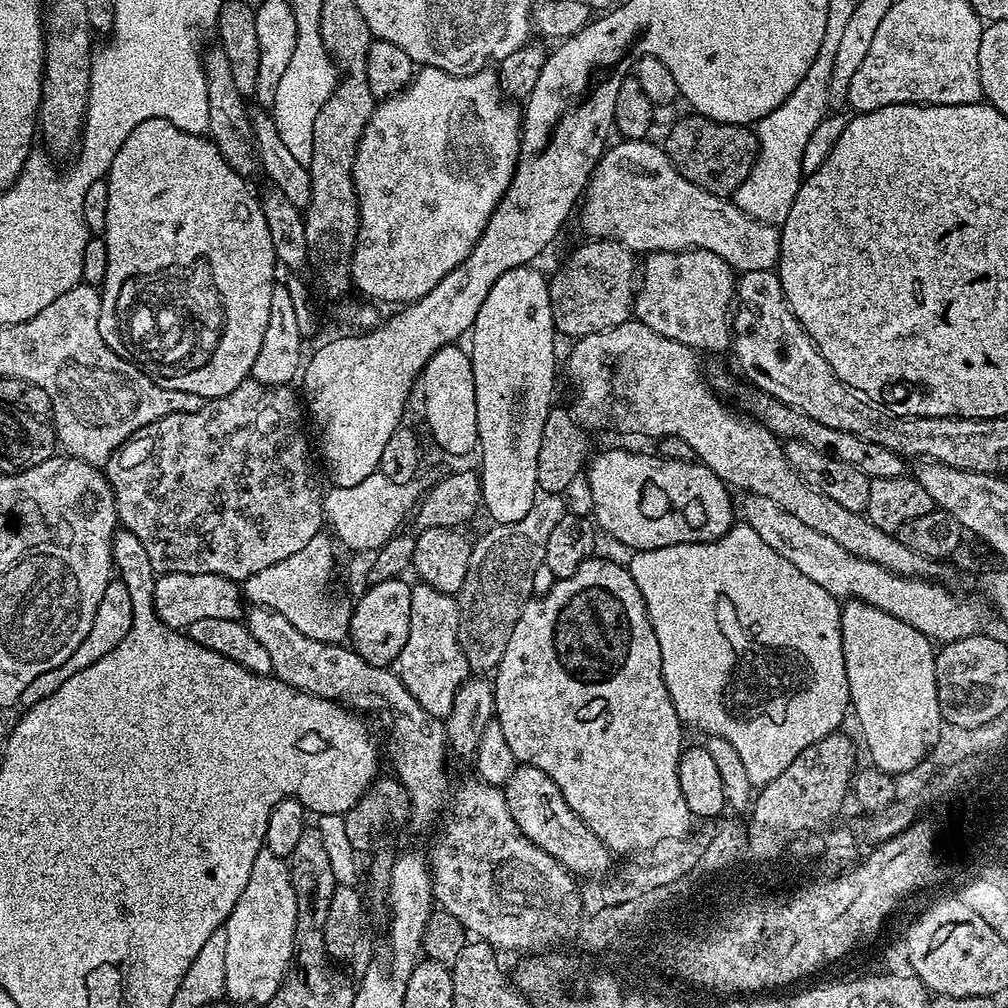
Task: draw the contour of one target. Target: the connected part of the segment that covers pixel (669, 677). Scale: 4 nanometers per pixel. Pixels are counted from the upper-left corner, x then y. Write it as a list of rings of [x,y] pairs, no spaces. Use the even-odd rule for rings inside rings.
[[[743,522],[733,523],[726,534],[716,540],[694,542],[693,544],[679,544],[678,546],[662,546],[654,550],[636,552],[626,566],[628,573],[634,578],[638,590],[644,599],[648,617],[652,623],[654,634],[658,638],[658,650],[662,658],[662,678],[670,698],[674,702],[674,710],[678,714],[681,725],[693,724],[696,728],[708,732],[709,737],[721,736],[738,750],[742,763],[746,765],[746,774],[750,774],[750,782],[754,786],[763,786],[774,782],[806,746],[814,746],[822,738],[837,731],[841,727],[844,715],[849,715],[850,701],[848,698],[848,679],[846,678],[846,662],[842,654],[842,630],[840,629],[841,601],[831,596],[818,582],[812,582],[786,558],[782,558],[754,530]]]

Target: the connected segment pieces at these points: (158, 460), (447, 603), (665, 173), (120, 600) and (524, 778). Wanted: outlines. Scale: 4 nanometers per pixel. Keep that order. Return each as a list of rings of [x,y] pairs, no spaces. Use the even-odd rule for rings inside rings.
[[[243,380],[234,390],[230,390],[230,394],[219,396],[217,400],[207,401],[198,410],[193,412],[179,412],[178,414],[170,414],[166,418],[158,418],[158,422],[150,422],[150,426],[146,426],[142,430],[138,430],[131,438],[124,441],[120,445],[118,451],[109,458],[106,465],[106,475],[112,486],[112,493],[116,498],[116,513],[121,525],[127,531],[134,534],[134,538],[138,538],[138,542],[142,542],[142,556],[147,560],[153,573],[163,574],[166,572],[181,572],[182,574],[218,574],[225,576],[237,582],[249,580],[254,574],[258,574],[258,570],[266,570],[266,566],[274,566],[274,562],[282,562],[282,558],[290,558],[290,554],[298,554],[298,550],[302,550],[302,546],[306,546],[306,542],[310,542],[310,538],[321,535],[322,529],[325,527],[324,518],[324,497],[325,493],[320,492],[320,480],[316,477],[316,468],[312,465],[312,452],[308,449],[308,436],[304,433],[304,420],[306,424],[306,416],[302,411],[302,400],[299,395],[292,393],[293,389],[288,386],[269,386],[267,384],[259,384],[257,380]]]
[[[416,582],[410,594],[410,634],[398,661],[401,682],[431,716],[446,718],[452,712],[456,691],[469,679],[470,669],[460,649],[458,626],[460,611],[456,596],[436,590],[434,586]]]
[[[621,139],[619,143],[607,147],[596,164],[595,170],[591,174],[588,186],[585,188],[585,194],[580,204],[580,224],[587,233],[586,236],[591,239],[599,240],[617,240],[626,245],[634,254],[647,254],[650,252],[679,252],[688,251],[689,248],[702,248],[710,250],[711,253],[718,254],[728,263],[737,273],[743,274],[748,271],[766,271],[775,269],[780,258],[780,229],[775,223],[767,224],[767,219],[757,218],[755,215],[743,212],[741,208],[736,207],[731,199],[723,196],[712,195],[709,191],[702,190],[701,187],[694,186],[689,179],[683,178],[678,174],[676,167],[670,162],[668,155],[664,152],[661,145],[650,143],[649,139],[643,140],[625,140]]]
[[[119,578],[112,579],[106,586],[106,594],[102,594],[102,602],[98,602],[98,611],[94,613],[94,622],[90,622],[90,634],[86,634],[86,638],[82,638],[78,650],[74,650],[74,654],[70,654],[70,658],[66,658],[66,662],[62,662],[62,666],[58,666],[54,670],[46,670],[46,674],[38,674],[38,678],[34,678],[34,682],[30,682],[30,686],[26,686],[26,690],[22,690],[19,703],[31,706],[42,702],[42,698],[54,694],[54,690],[58,690],[58,686],[62,686],[62,682],[66,682],[66,678],[74,678],[74,674],[78,674],[78,670],[86,670],[86,666],[90,666],[94,662],[98,662],[98,658],[110,654],[110,650],[114,650],[114,646],[118,646],[118,642],[122,642],[122,638],[126,638],[126,634],[130,634],[132,615],[134,614],[132,594],[133,589],[125,581]]]
[[[520,764],[502,785],[506,806],[510,806],[512,823],[516,832],[526,834],[534,846],[546,850],[576,878],[600,878],[608,868],[610,853],[598,834],[584,824],[583,818],[566,802],[562,790],[542,770],[529,764]]]

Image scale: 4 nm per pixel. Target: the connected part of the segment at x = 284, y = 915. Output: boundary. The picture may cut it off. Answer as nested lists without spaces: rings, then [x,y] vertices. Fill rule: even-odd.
[[[267,850],[254,858],[250,882],[246,882],[246,890],[242,890],[242,898],[238,898],[223,930],[226,934],[224,990],[227,999],[236,1006],[263,1006],[270,1002],[270,998],[274,998],[276,991],[284,985],[296,947],[296,895],[287,859],[276,857]]]

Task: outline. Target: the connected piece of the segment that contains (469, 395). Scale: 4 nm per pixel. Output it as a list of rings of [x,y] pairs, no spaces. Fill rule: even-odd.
[[[448,344],[428,360],[422,373],[424,384],[424,420],[432,440],[452,456],[475,453],[478,448],[478,414],[480,406],[474,394],[472,357],[456,344]]]

